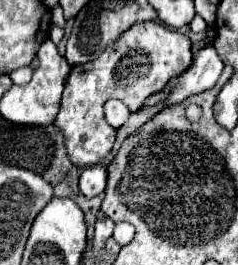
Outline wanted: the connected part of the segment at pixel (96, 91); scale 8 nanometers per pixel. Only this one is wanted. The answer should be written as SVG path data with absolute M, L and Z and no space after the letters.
M136 22L130 30L122 32L98 58L72 66L64 94L62 106L54 120L56 128L64 136L64 146L72 164L84 168L94 166L108 156L116 140L116 130L104 118L104 102L110 98L120 98L130 112L142 108L142 102L160 92L164 84L188 70L192 62L190 40L186 34L172 30L158 22Z

